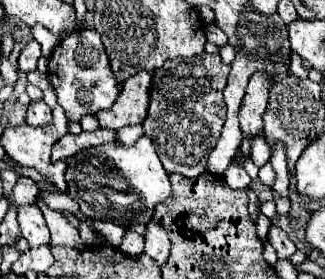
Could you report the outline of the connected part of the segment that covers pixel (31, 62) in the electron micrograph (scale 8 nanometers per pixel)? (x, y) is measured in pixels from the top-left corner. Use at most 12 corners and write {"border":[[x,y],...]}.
{"border":[[29,41],[19,55],[19,69],[35,71],[41,47]]}

